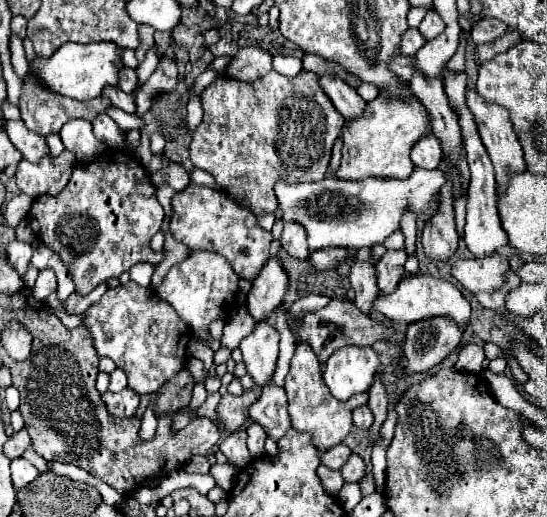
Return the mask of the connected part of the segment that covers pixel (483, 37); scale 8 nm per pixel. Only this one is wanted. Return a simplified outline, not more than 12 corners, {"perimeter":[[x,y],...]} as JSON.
{"perimeter":[[480,19],[472,27],[474,43],[492,43],[508,31],[498,19]]}

